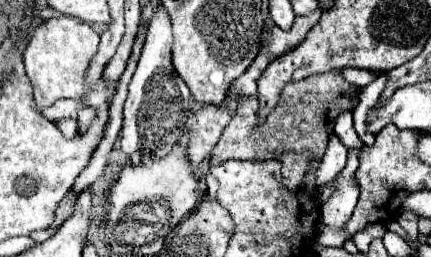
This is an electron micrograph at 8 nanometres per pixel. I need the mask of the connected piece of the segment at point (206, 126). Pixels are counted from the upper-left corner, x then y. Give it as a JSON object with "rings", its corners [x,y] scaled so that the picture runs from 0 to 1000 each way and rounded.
{"rings":[[[538,389],[529,428],[515,428],[515,420],[497,428],[497,412],[473,412],[450,444],[450,475],[436,498],[441,506],[436,607],[445,638],[459,638],[487,607],[492,576],[501,568],[515,521],[515,498],[524,498],[524,482],[538,467],[548,436],[548,397],[552,389]]]}

